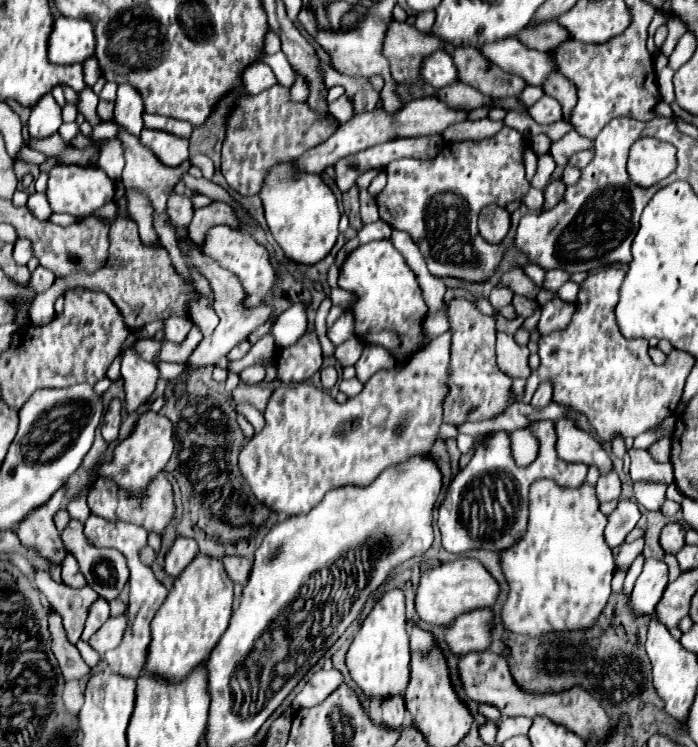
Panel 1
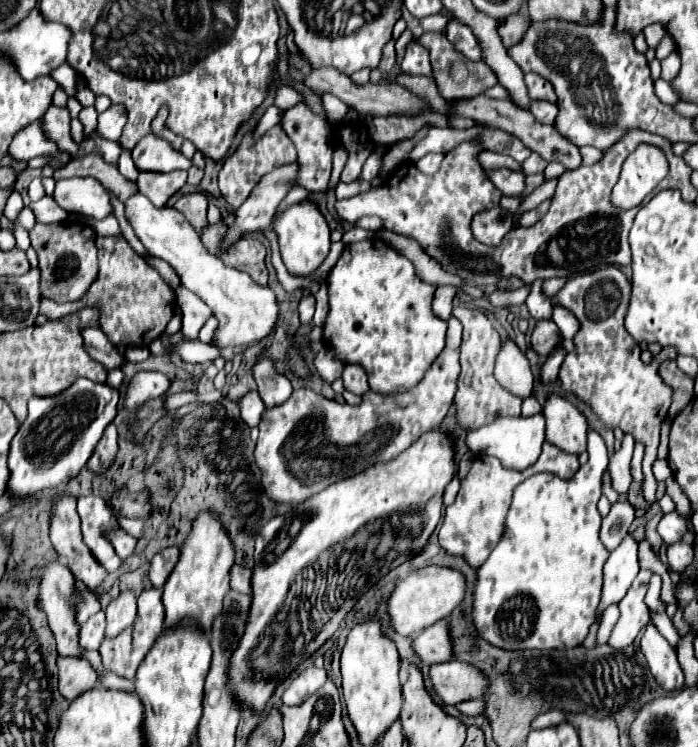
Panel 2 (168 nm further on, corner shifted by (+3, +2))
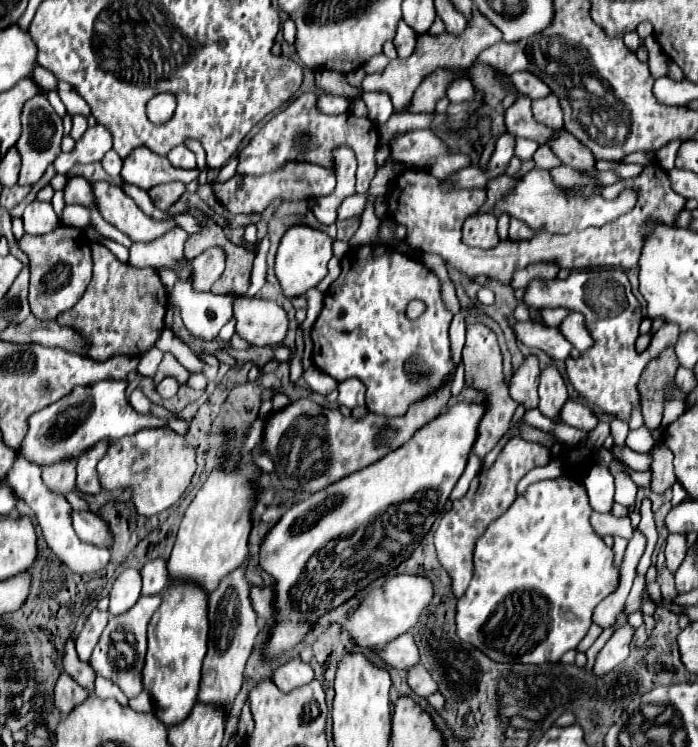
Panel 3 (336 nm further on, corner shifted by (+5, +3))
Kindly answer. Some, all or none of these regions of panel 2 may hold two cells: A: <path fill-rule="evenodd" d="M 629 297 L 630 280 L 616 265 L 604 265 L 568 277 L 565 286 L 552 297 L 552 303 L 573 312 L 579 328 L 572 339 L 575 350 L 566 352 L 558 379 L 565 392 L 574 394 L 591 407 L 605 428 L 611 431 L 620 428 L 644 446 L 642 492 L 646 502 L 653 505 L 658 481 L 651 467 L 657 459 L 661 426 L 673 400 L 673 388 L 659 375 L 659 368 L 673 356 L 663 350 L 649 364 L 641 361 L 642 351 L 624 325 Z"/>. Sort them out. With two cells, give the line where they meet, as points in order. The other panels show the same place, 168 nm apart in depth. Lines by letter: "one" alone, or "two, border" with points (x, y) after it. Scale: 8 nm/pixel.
A: one

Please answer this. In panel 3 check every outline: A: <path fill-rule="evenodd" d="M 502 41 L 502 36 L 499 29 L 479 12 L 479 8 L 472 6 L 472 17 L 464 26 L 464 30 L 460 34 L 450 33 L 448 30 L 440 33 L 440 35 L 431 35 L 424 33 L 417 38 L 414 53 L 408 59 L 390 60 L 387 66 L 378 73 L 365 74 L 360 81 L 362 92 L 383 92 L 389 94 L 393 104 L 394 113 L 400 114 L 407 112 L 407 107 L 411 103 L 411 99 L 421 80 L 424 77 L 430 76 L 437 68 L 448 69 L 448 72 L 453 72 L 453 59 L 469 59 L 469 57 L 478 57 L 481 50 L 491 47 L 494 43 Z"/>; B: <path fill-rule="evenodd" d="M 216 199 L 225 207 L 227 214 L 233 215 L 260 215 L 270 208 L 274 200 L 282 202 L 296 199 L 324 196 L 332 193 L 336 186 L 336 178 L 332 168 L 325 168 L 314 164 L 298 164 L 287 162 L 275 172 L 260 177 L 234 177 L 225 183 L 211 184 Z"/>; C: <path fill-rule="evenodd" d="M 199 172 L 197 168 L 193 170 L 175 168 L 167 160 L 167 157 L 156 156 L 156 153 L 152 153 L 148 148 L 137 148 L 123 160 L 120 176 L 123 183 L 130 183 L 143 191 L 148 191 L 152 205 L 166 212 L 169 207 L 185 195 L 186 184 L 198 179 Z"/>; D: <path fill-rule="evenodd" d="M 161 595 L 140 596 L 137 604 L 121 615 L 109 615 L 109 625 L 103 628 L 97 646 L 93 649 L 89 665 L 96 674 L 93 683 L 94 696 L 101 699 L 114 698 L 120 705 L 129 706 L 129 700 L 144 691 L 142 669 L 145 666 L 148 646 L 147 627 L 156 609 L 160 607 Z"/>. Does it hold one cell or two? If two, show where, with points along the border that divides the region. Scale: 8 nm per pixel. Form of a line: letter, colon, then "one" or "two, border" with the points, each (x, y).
A: one
B: one
C: two, border (185, 184), (179, 180), (174, 180), (157, 184), (148, 192)
D: two, border (96, 675), (99, 674), (110, 680), (129, 699)

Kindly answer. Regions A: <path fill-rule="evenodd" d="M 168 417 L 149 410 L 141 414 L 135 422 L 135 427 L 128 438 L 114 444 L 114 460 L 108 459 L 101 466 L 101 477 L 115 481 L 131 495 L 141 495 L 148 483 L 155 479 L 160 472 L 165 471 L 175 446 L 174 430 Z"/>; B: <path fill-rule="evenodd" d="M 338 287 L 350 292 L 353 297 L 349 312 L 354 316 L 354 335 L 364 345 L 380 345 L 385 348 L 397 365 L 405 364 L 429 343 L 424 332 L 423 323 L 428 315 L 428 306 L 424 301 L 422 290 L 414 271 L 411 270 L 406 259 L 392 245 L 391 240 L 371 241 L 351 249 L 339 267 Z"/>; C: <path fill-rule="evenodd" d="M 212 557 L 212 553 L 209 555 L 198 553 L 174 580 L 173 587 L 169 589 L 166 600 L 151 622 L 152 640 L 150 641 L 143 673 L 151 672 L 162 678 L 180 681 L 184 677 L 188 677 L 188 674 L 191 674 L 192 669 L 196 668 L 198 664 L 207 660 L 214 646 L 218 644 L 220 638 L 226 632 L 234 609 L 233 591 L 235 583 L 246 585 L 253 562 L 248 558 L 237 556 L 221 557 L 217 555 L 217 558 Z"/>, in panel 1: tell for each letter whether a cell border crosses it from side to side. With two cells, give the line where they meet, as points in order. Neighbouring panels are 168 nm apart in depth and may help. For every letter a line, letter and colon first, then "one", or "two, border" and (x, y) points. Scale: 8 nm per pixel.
A: one
B: one
C: two, border (221, 557), (223, 568), (227, 575), (235, 582)

